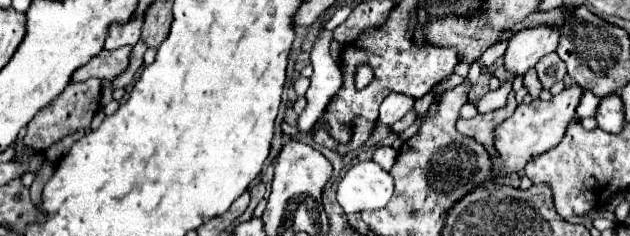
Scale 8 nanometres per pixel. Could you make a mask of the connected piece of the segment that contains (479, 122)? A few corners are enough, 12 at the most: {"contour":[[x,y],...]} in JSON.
{"contour":[[516,93],[508,95],[508,105],[494,113],[458,119],[456,129],[492,151],[496,125],[512,117]]}

